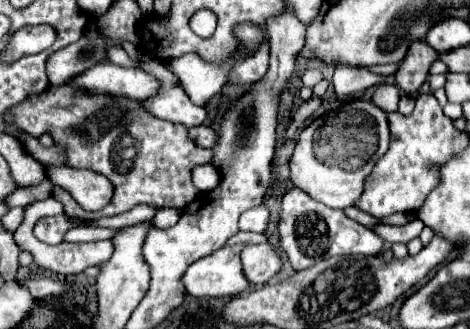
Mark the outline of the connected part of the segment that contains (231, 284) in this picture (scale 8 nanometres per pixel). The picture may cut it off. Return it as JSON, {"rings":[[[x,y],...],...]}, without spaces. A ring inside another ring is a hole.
{"rings":[[[242,244],[224,246],[210,256],[196,260],[182,282],[194,298],[234,298],[252,288],[242,270]]]}

